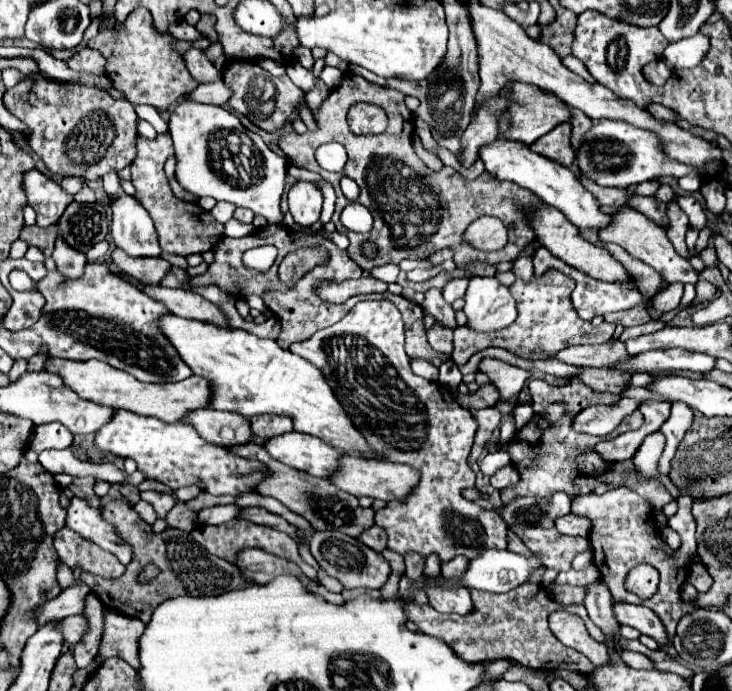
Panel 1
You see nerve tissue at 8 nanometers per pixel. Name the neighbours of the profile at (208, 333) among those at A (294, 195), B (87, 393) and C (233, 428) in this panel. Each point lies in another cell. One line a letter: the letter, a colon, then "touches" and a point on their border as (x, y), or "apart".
A: apart
B: touches (207, 384)
C: touches (228, 411)

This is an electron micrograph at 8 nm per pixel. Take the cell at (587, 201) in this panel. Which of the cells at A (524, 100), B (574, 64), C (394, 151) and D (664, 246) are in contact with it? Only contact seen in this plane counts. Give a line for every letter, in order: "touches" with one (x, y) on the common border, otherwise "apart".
A: touches (515, 139)
B: apart
C: touches (517, 185)
D: touches (606, 223)

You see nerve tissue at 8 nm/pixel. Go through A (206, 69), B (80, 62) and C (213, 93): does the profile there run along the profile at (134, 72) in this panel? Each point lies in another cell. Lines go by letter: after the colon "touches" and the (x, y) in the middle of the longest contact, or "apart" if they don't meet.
A: touches (188, 71)
B: touches (102, 54)
C: touches (191, 90)

